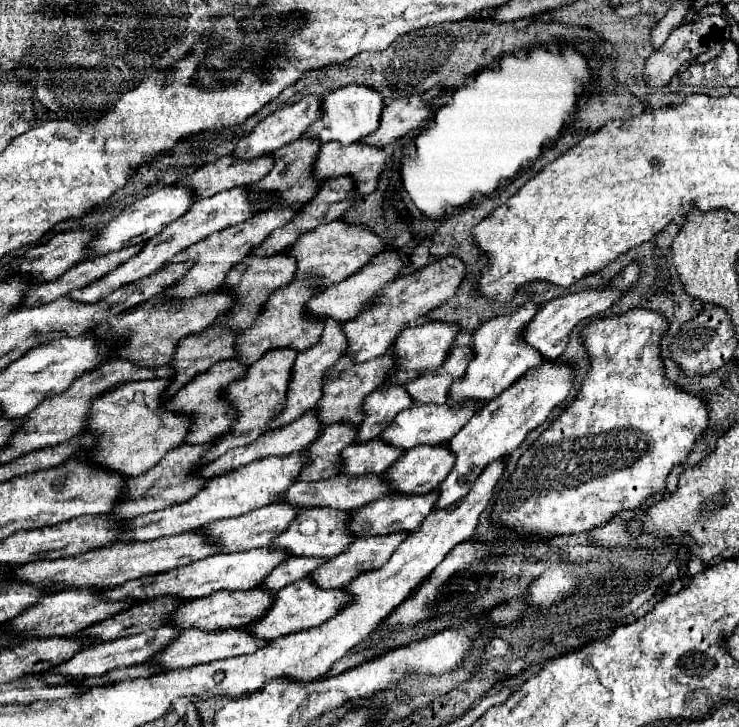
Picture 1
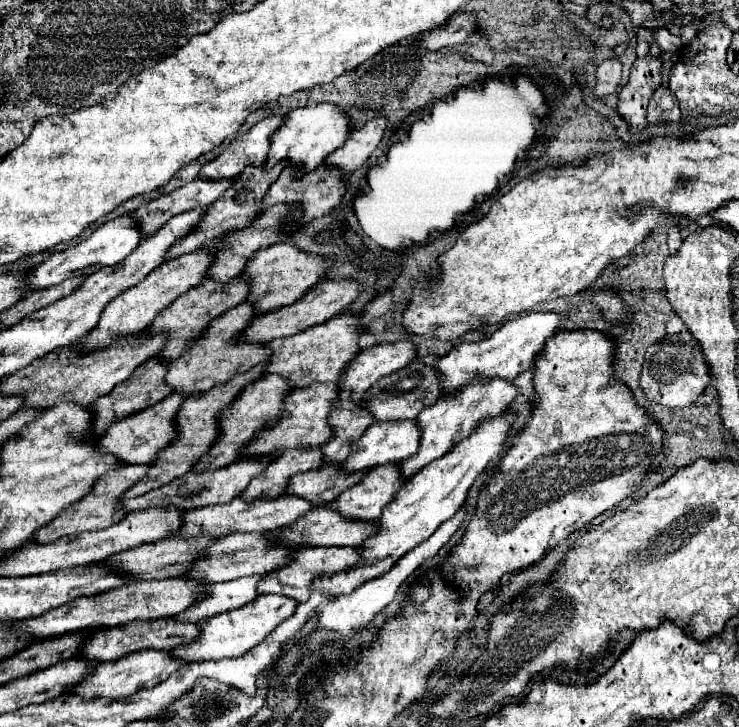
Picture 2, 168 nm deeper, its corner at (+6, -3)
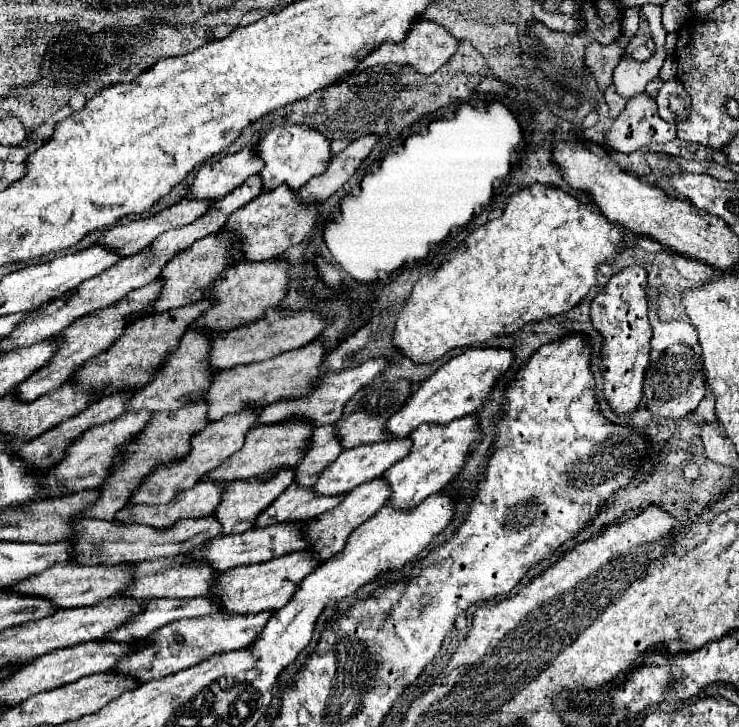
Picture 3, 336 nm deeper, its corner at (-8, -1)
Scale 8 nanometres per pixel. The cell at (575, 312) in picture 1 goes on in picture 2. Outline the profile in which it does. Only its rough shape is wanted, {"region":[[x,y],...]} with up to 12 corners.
{"region":[[530,313],[478,343],[436,369],[444,393],[534,367],[566,317]]}

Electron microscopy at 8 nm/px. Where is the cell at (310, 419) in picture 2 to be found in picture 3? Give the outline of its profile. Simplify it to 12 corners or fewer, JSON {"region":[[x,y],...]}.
{"region":[[260,425],[204,481],[232,483],[302,459],[310,425]]}

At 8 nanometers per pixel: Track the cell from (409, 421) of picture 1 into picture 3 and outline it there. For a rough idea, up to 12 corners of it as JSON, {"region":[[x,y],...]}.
{"region":[[410,439],[342,451],[312,487],[324,497],[344,495],[378,479]]}

